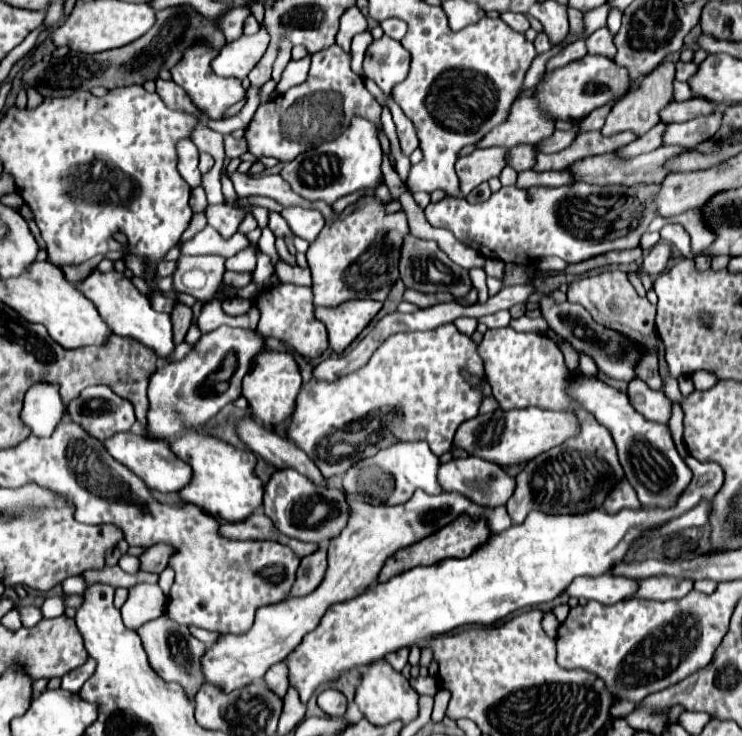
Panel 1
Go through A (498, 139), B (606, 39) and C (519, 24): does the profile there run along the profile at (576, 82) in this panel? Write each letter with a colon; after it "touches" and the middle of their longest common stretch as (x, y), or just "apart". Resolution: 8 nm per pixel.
A: touches (543, 109)
B: touches (600, 54)
C: apart

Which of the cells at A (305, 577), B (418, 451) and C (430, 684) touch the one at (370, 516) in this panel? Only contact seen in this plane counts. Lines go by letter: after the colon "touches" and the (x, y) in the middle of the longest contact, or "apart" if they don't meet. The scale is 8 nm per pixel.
A: touches (322, 578)
B: touches (396, 504)
C: apart

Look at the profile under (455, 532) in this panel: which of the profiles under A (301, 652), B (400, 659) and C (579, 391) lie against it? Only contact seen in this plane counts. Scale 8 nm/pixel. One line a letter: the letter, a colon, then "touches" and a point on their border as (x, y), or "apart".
A: touches (438, 562)
B: apart
C: apart

